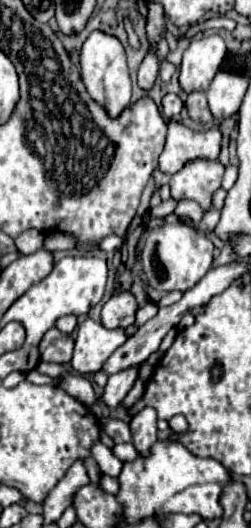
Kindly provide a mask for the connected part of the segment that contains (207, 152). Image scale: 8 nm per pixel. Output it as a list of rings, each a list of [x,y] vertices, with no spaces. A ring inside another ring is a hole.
[[[168,120],[166,146],[164,152],[160,154],[158,168],[166,174],[174,174],[186,162],[196,158],[216,160],[220,154],[220,144],[222,144],[222,134],[218,128],[196,132],[176,120]]]

